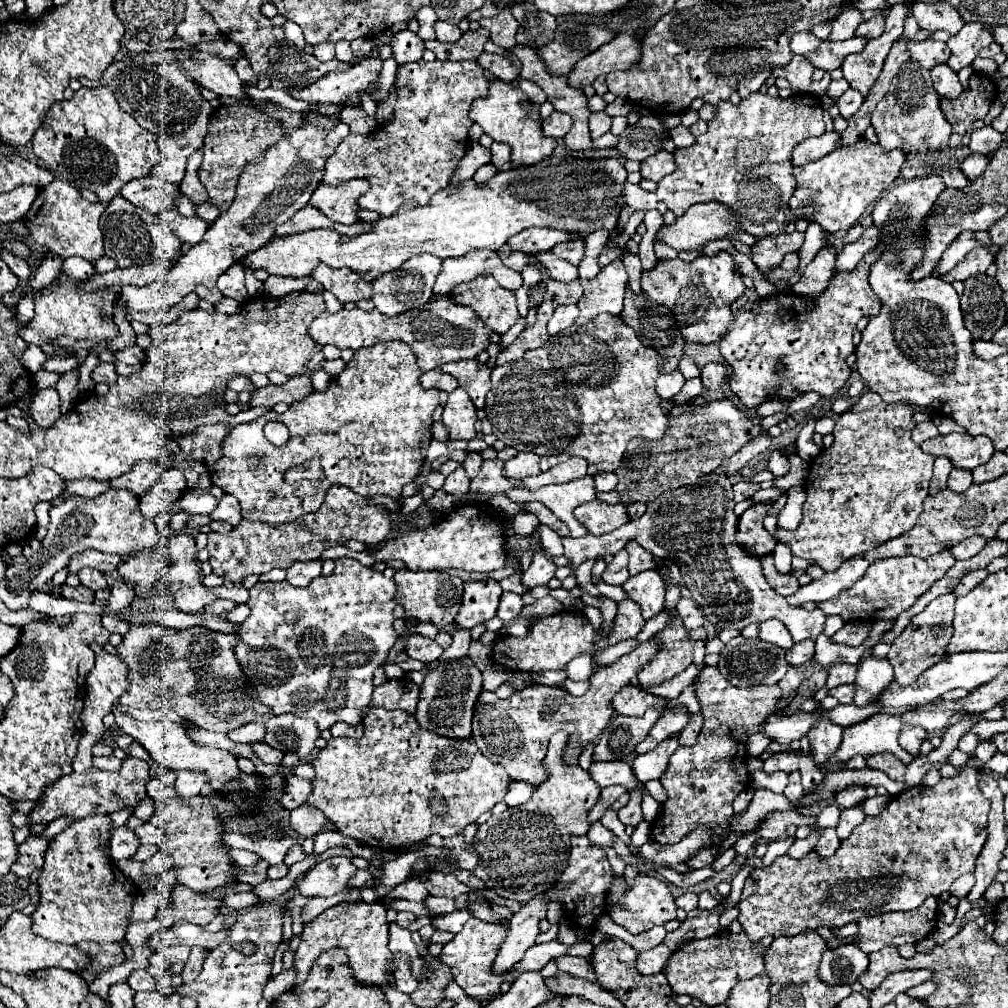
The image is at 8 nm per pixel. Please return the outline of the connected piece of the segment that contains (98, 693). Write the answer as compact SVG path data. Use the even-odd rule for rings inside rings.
M94 645L94 651L98 653L98 657L96 657L94 669L86 677L86 699L84 699L84 709L82 709L82 725L86 729L86 733L84 733L82 741L78 743L80 745L78 747L78 755L76 755L74 763L72 763L72 769L78 771L78 773L80 771L88 771L92 767L92 747L98 743L98 739L102 737L102 731L106 729L102 725L102 719L104 719L104 715L108 715L112 711L112 703L118 701L128 691L128 687L130 687L126 663L122 663L120 657L106 653L98 645Z

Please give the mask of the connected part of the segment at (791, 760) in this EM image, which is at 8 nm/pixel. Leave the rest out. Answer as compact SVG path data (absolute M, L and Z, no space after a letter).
M782 751L782 753L772 753L762 767L766 773L774 773L774 771L784 771L784 773L792 773L798 769L798 755L792 751Z

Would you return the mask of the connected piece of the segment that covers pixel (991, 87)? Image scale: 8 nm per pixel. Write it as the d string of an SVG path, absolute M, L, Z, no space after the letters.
M974 73L968 81L968 89L964 89L960 97L940 99L940 109L946 121L952 125L950 147L958 147L970 125L976 119L986 117L992 101L996 99L996 93L998 93L996 83L990 77Z

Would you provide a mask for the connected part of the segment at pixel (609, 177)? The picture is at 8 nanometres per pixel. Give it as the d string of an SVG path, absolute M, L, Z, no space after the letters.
M560 159L560 161L540 161L530 167L514 167L506 171L498 171L490 181L478 185L474 181L464 181L462 187L456 189L444 189L436 193L428 205L414 207L404 205L398 209L398 213L390 219L380 217L374 223L374 229L362 235L356 235L352 239L338 235L330 229L314 229L300 235L290 237L274 237L270 239L262 249L252 251L244 257L242 265L250 269L264 269L270 275L284 275L284 277L306 277L312 273L312 269L318 265L318 261L324 261L330 267L348 267L354 273L362 275L368 281L378 279L382 273L388 273L392 269L398 269L406 259L410 259L414 253L432 253L440 259L446 257L462 257L472 249L490 249L498 251L508 237L530 229L530 227L546 227L546 229L560 229L568 233L580 233L582 237L588 235L594 229L606 229L614 231L616 223L620 219L620 211L626 207L624 203L624 183L626 183L626 169L616 159Z

